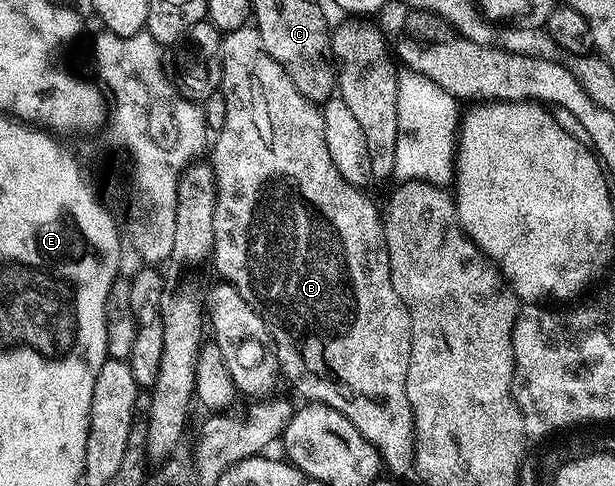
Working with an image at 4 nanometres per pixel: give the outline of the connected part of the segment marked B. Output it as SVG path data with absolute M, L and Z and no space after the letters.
M248 23L240 30L232 30L222 37L220 65L222 64L222 85L220 91L226 103L226 126L213 137L214 173L218 183L218 205L214 211L214 254L212 264L218 267L218 276L223 281L233 284L248 306L263 319L273 340L273 353L277 359L277 367L281 375L286 375L294 383L294 388L306 402L332 406L332 410L340 410L356 430L368 442L374 444L379 456L382 457L387 469L394 468L401 460L413 461L414 458L414 415L408 402L406 383L408 382L408 362L412 342L410 341L410 319L404 302L392 290L390 277L390 259L386 249L386 239L382 229L380 208L365 196L363 189L357 184L349 184L336 170L332 162L332 154L328 154L328 142L324 142L324 118L319 105L315 101L304 98L296 86L292 86L292 78L264 50L264 42L260 38L257 27Z

